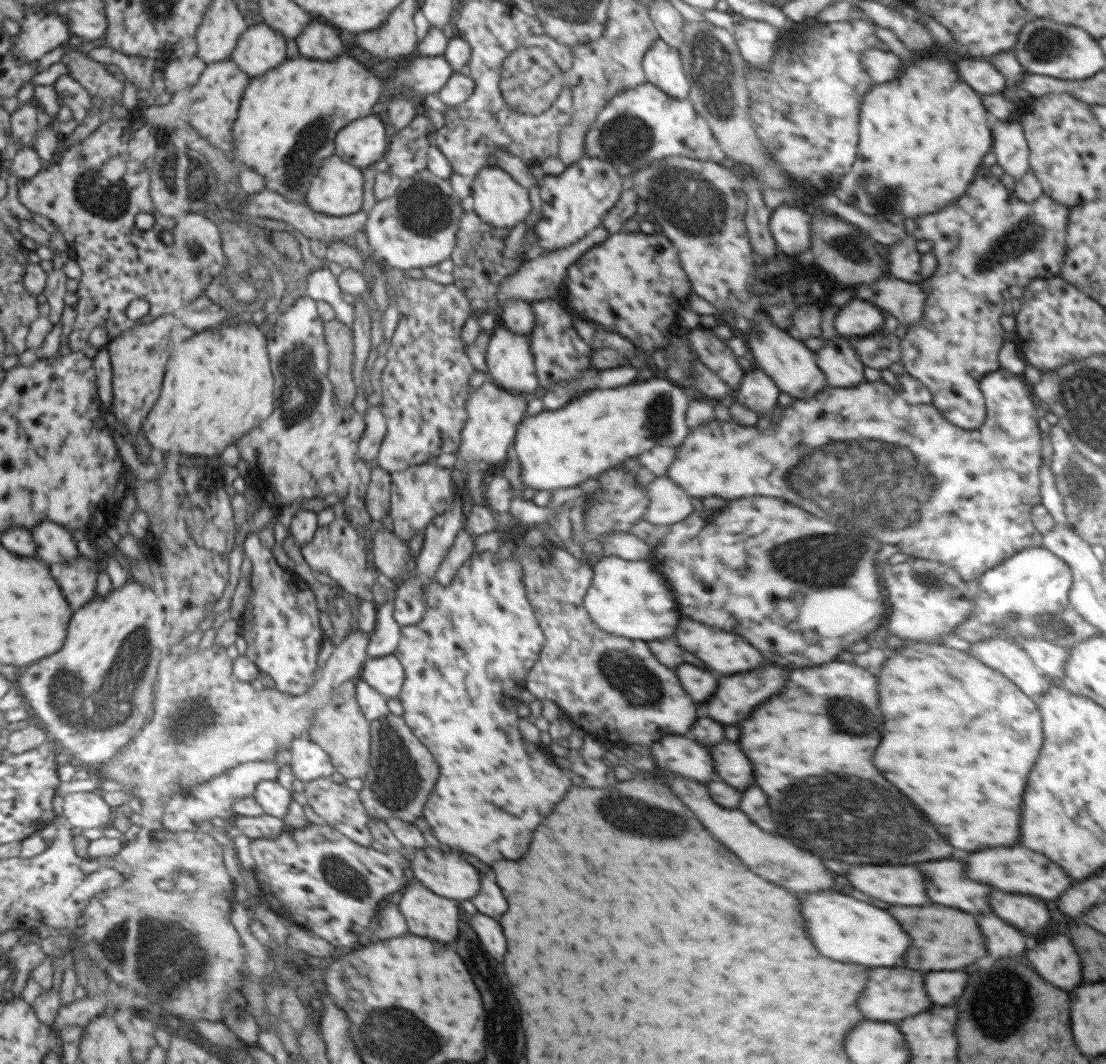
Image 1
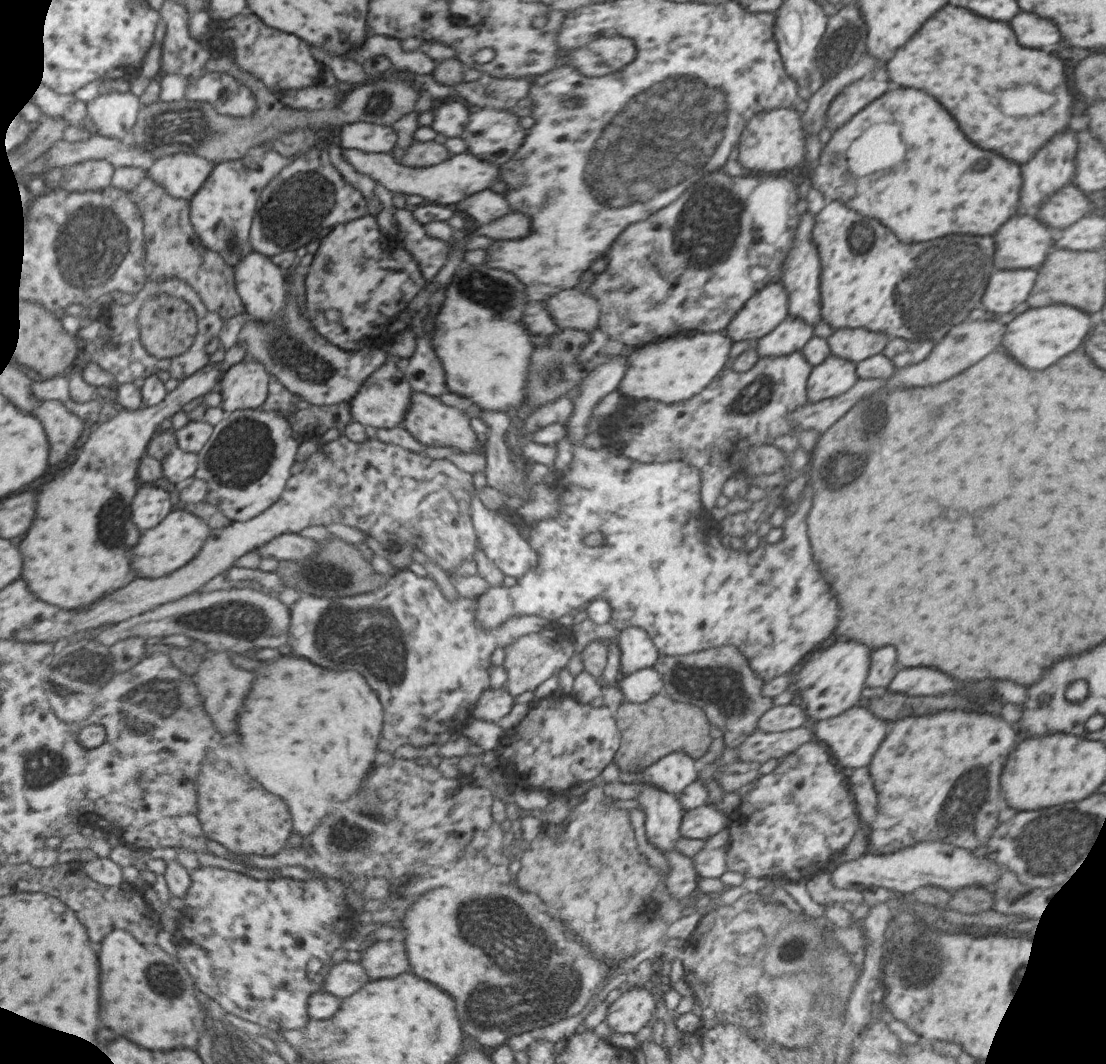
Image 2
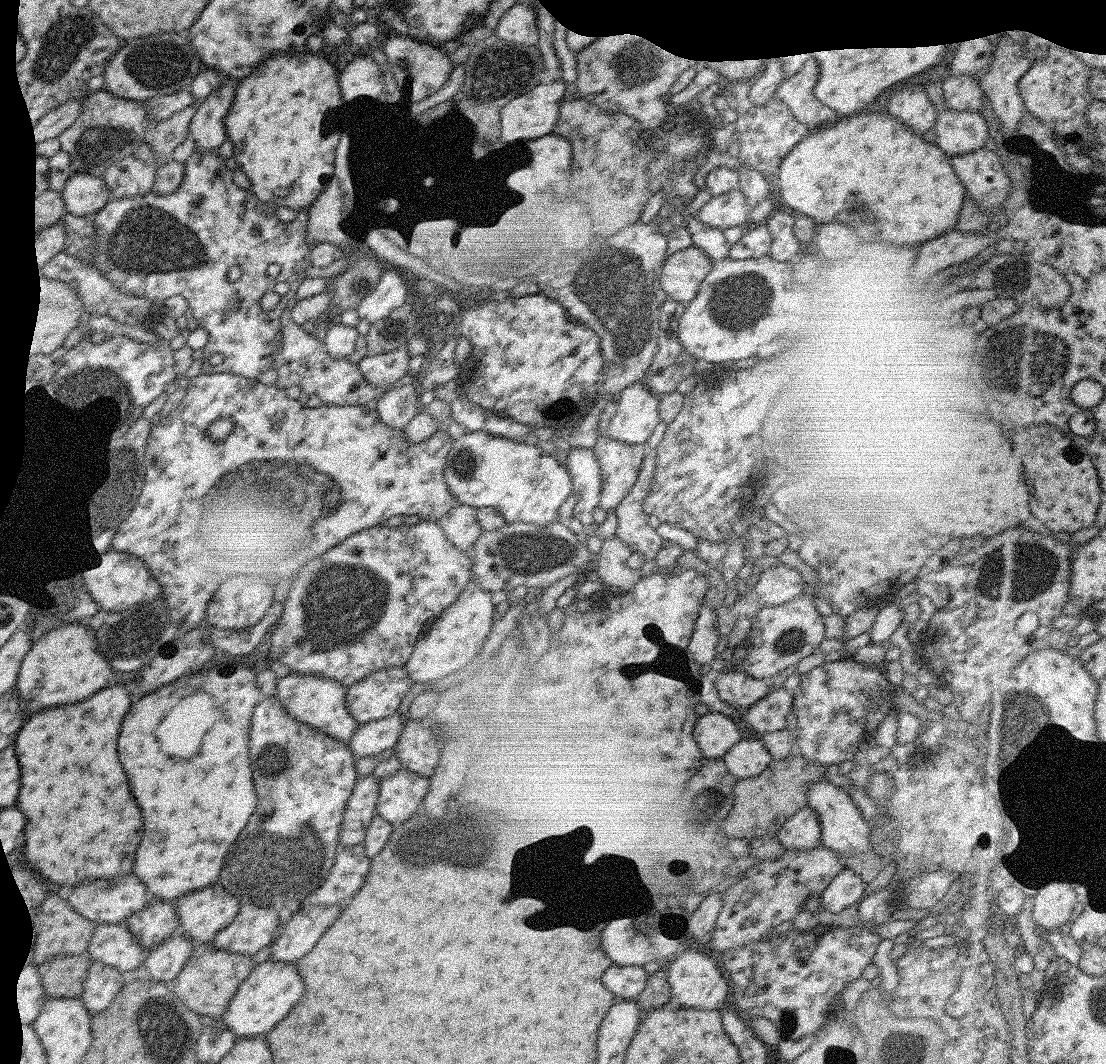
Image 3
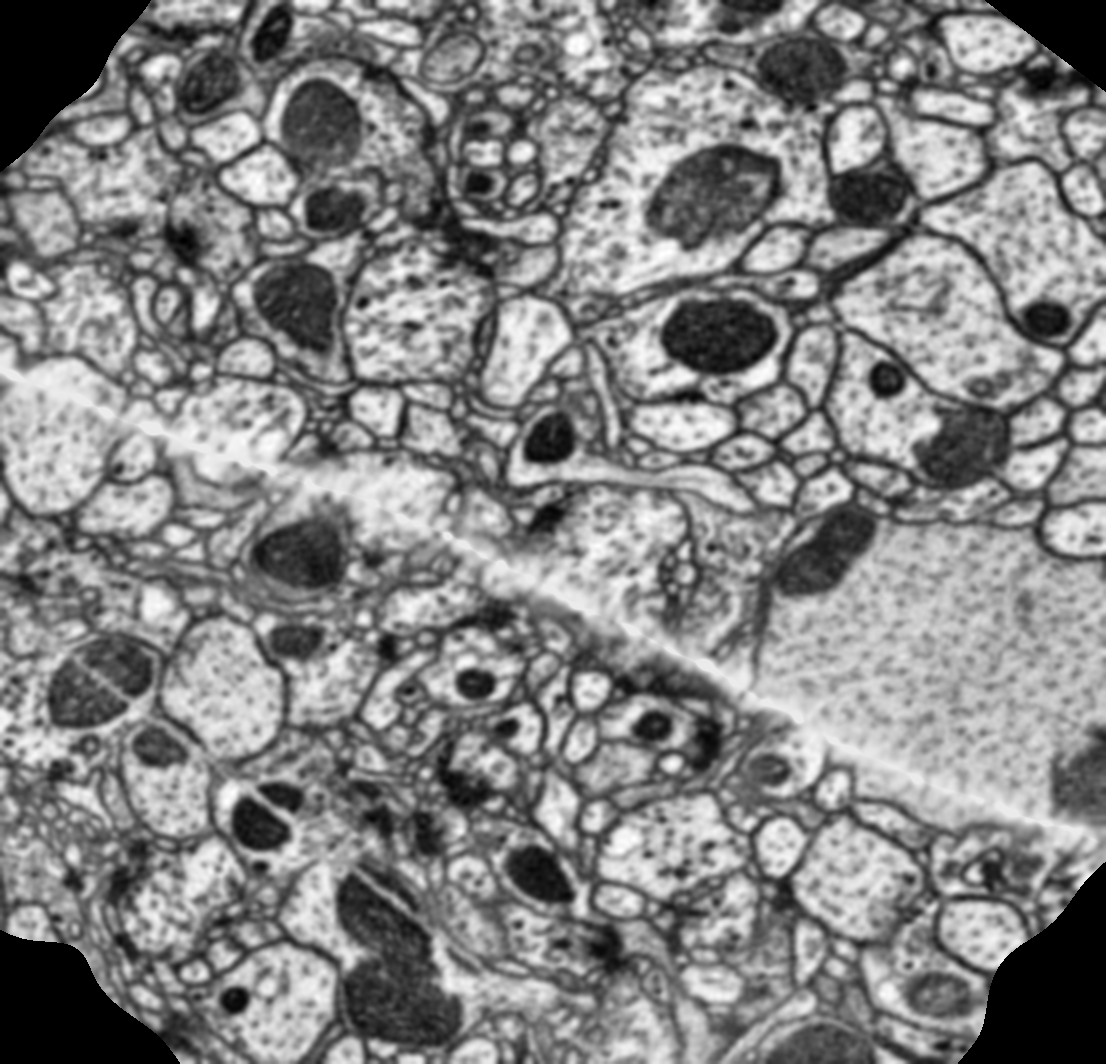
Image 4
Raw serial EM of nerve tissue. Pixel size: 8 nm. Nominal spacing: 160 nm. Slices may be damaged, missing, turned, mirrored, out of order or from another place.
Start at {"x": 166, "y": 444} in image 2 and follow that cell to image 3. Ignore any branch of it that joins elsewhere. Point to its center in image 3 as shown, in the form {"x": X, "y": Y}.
{"x": 784, "y": 245}

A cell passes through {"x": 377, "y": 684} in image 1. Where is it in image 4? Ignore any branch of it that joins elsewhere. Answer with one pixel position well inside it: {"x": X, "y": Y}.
{"x": 592, "y": 688}

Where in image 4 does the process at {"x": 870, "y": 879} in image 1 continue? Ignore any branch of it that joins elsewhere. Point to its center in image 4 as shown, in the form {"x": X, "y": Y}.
{"x": 1025, "y": 470}

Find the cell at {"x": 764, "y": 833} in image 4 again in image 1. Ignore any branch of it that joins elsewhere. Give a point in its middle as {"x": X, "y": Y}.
{"x": 430, "y": 914}

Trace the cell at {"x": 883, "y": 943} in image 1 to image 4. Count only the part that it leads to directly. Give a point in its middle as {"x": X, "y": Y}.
{"x": 1093, "y": 528}

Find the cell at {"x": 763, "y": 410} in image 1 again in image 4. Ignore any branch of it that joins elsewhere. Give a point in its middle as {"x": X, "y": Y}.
{"x": 540, "y": 227}

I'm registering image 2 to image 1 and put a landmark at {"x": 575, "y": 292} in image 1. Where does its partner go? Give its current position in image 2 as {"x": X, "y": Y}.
{"x": 345, "y": 331}

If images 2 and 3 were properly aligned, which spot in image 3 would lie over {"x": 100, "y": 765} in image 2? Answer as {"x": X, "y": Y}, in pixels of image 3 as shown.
{"x": 1089, "y": 355}

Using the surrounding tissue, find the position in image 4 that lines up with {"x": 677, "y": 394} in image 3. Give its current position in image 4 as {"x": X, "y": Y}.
{"x": 341, "y": 434}

